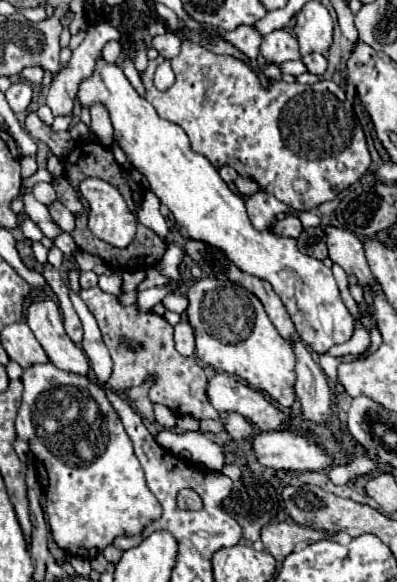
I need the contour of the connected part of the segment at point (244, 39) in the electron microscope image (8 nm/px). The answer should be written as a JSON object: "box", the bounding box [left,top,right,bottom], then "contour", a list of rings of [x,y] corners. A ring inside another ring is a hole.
{"box":[223,27,261,65],"contour":[[[237,27],[233,31],[227,31],[223,33],[223,37],[233,45],[237,47],[241,53],[245,53],[251,61],[251,65],[257,63],[257,57],[259,57],[259,45],[261,45],[261,35],[257,35],[257,31],[253,29],[245,29],[245,27]]]}

